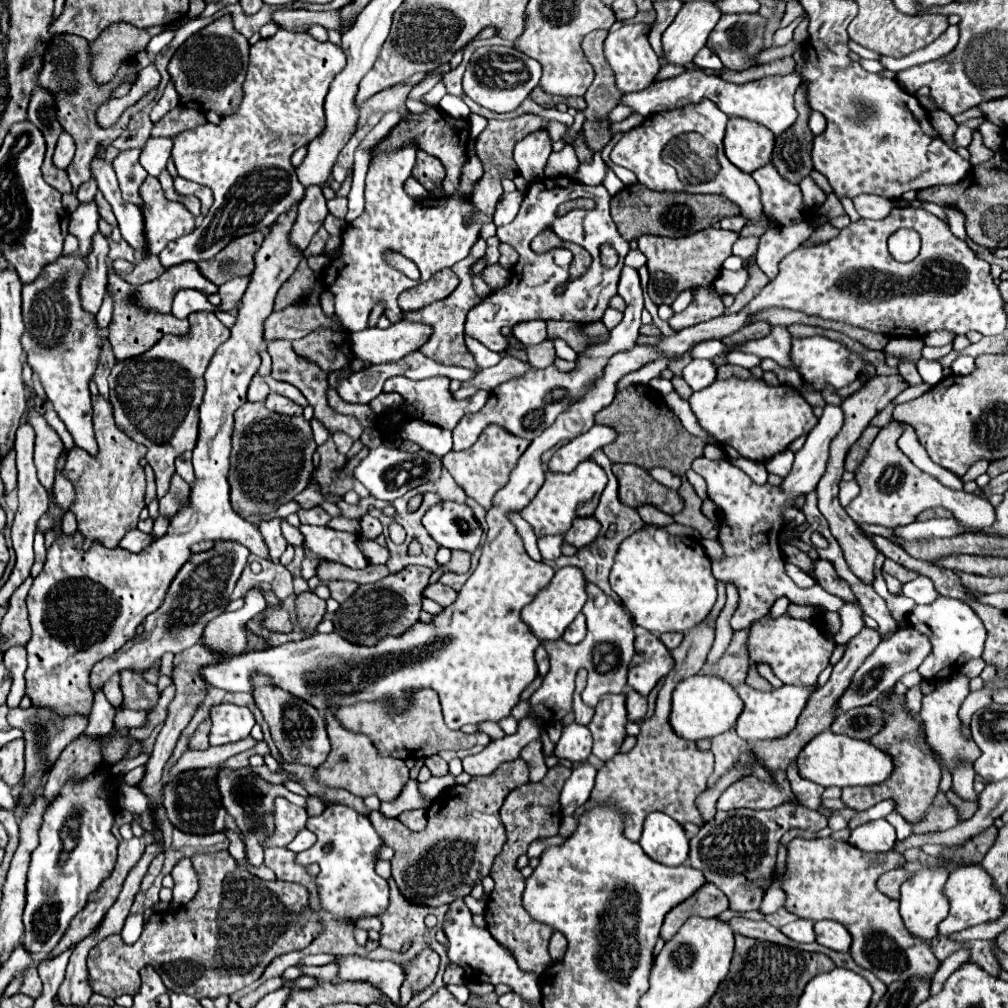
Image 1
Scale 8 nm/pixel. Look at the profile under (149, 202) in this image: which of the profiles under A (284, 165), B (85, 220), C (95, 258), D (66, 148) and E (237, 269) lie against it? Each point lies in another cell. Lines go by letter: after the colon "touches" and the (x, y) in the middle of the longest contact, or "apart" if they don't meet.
A: touches (175, 240)
B: apart
C: apart
D: apart
E: apart

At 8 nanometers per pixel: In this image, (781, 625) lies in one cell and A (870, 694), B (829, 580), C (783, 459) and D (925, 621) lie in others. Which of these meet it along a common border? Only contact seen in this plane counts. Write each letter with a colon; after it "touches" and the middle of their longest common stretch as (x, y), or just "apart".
A: apart
B: apart
C: apart
D: apart

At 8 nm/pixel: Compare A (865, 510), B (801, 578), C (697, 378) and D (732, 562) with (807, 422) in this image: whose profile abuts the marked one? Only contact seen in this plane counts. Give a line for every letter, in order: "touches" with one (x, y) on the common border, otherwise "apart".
A: apart
B: apart
C: touches (705, 386)
D: touches (813, 426)

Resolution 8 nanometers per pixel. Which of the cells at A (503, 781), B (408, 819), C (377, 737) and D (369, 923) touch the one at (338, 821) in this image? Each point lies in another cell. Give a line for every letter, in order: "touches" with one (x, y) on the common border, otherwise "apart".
A: touches (376, 831)
B: apart
C: apart
D: touches (366, 914)

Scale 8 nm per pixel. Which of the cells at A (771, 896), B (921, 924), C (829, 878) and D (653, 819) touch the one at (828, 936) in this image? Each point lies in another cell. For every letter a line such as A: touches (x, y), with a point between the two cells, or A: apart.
A: apart
B: apart
C: touches (841, 925)
D: apart

